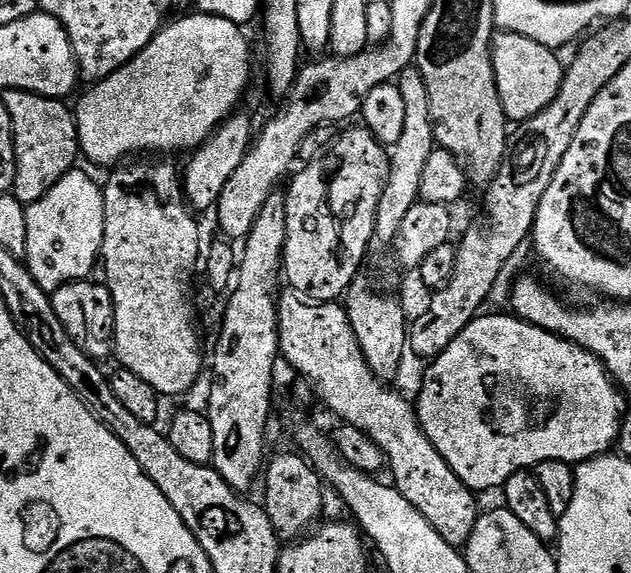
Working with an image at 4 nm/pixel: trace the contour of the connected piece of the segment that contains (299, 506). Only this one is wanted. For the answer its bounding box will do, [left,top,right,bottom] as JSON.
[262,453,326,541]

